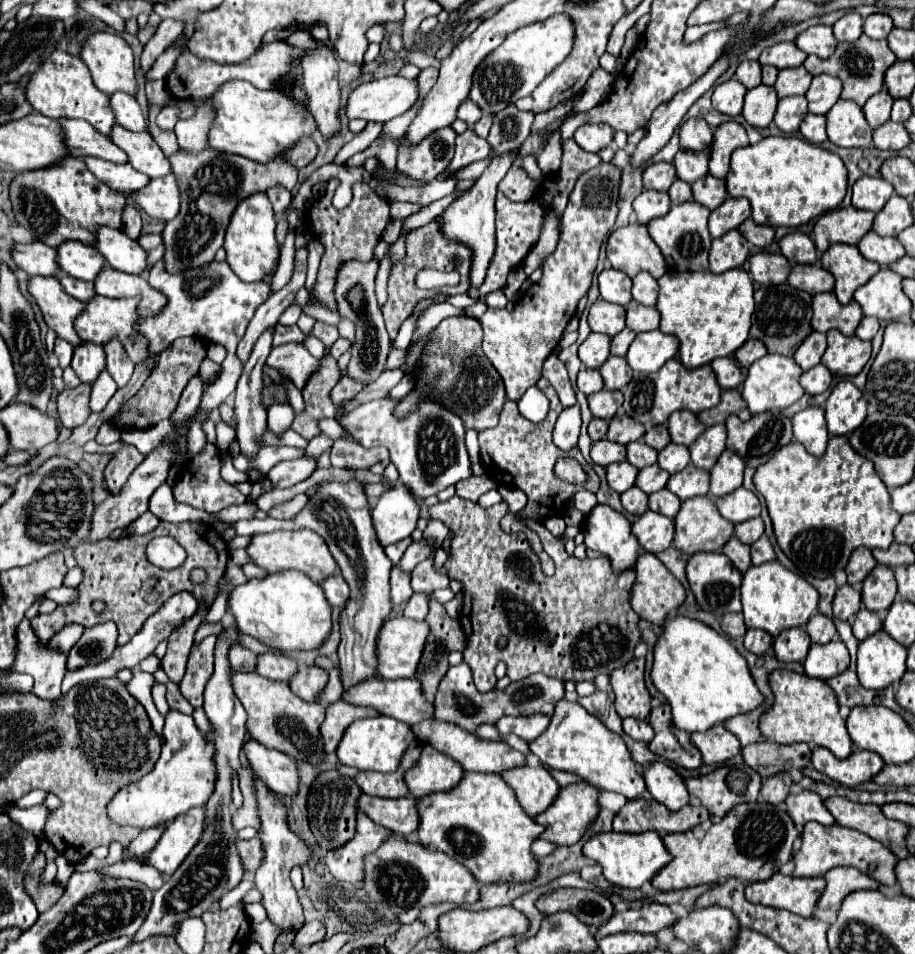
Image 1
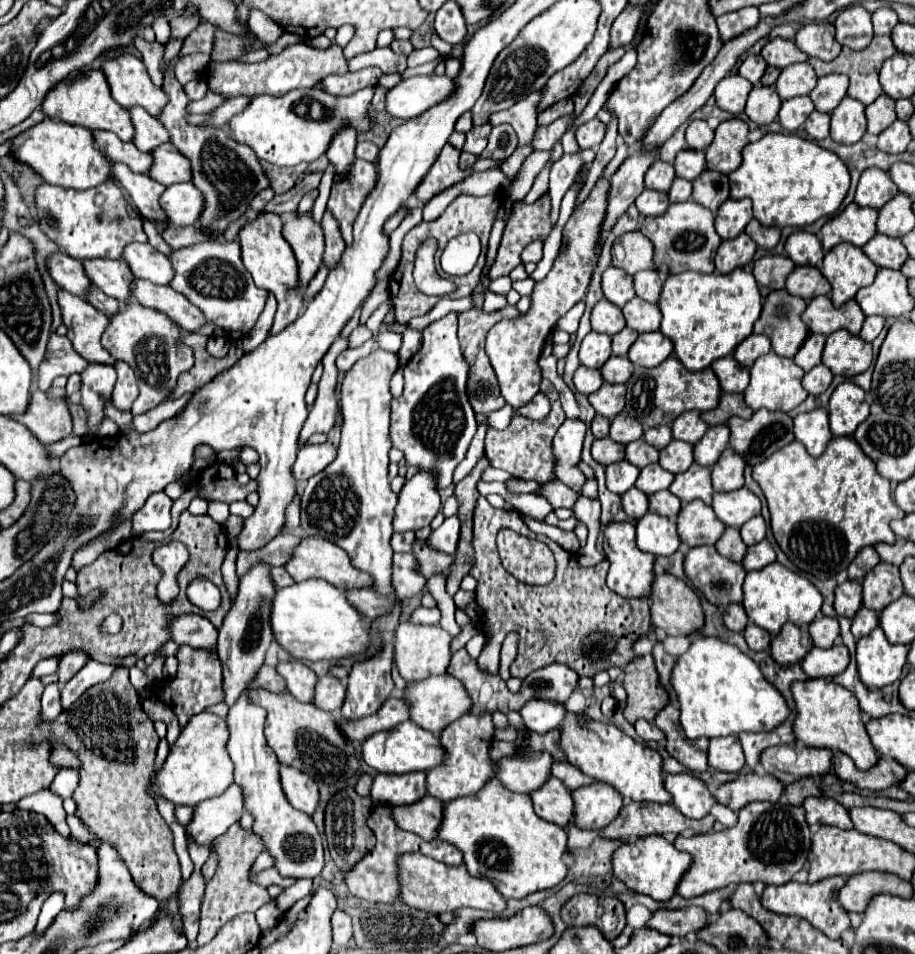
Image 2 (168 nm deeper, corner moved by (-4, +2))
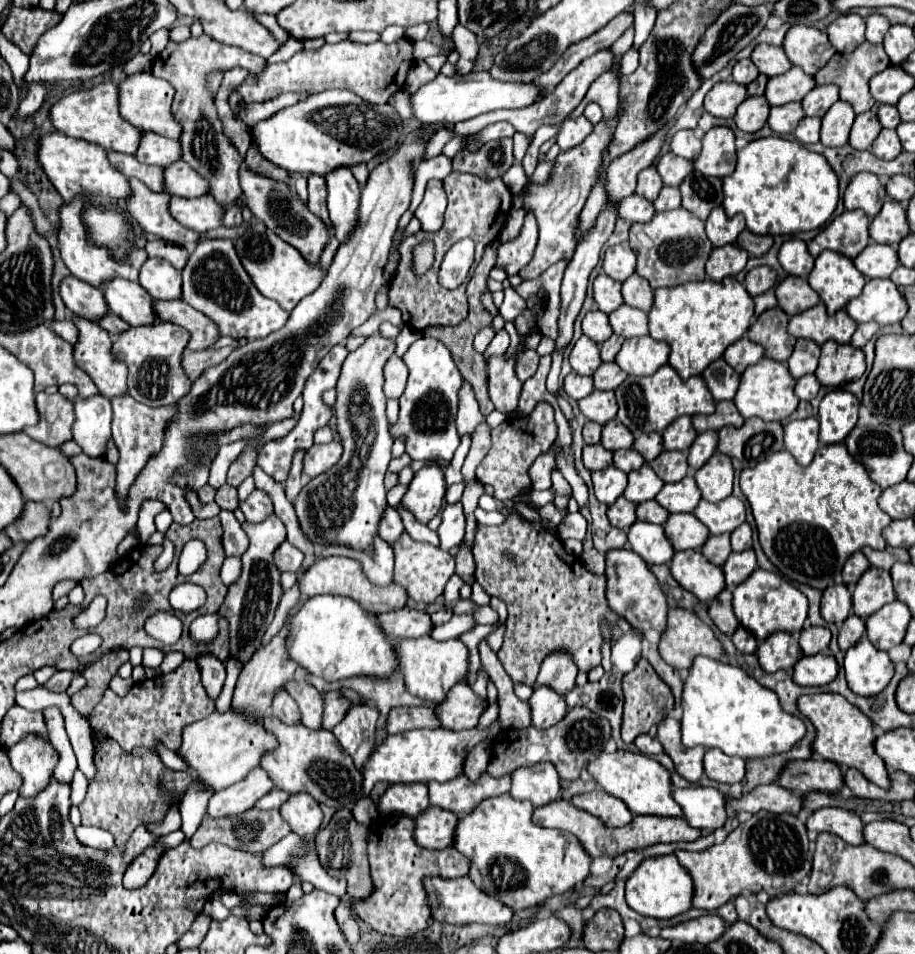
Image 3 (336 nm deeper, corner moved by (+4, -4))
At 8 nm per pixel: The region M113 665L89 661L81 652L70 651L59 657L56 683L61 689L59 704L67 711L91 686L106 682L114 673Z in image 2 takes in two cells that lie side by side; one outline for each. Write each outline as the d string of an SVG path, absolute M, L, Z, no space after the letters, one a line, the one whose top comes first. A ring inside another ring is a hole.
M70 651L65 657L59 657L56 683L59 687L64 687L66 683L77 674L79 670L89 662L89 658L81 652Z
M89 661L73 676L64 687L61 687L59 704L63 711L67 711L78 698L89 690L91 686L106 682L114 673L113 665L102 665L102 662Z

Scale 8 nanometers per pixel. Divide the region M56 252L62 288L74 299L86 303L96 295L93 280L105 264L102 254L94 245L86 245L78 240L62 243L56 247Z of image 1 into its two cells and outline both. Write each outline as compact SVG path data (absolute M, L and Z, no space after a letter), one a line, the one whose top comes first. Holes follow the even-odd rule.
M68 240L56 247L57 264L61 274L93 282L105 260L94 245L86 245L78 240Z
M66 273L60 274L59 282L65 292L82 303L86 303L87 300L90 300L90 297L96 295L93 282L73 278Z

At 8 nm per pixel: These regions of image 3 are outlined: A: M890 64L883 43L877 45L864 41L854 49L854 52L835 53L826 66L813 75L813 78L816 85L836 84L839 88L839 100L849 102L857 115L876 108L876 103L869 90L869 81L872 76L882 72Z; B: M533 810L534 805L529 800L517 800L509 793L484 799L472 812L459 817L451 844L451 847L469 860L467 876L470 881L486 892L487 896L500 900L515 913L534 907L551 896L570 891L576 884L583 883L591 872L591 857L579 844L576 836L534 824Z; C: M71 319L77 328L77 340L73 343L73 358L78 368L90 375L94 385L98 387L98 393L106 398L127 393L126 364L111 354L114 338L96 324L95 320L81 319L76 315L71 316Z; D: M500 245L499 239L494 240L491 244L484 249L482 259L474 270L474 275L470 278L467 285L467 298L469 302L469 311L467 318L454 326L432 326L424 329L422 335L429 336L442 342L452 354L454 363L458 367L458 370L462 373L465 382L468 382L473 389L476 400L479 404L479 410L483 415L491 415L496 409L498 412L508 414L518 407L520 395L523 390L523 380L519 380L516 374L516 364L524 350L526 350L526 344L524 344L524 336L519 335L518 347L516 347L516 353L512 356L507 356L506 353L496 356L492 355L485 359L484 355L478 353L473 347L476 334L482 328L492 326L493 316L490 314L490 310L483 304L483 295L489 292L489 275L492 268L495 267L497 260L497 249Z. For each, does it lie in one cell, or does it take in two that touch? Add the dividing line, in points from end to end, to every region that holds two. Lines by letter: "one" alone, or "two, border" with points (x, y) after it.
A: one
B: one
C: one
D: two, border (485, 359), (484, 370), (488, 395), (495, 408)

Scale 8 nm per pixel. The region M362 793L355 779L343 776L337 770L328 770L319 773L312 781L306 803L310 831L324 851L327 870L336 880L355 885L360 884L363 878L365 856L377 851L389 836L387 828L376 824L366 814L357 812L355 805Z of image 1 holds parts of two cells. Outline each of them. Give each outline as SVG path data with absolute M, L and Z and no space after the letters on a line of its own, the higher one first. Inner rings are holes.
M337 770L321 772L312 781L306 803L308 823L316 842L324 852L339 848L354 836L357 825L355 805L362 793L355 779L343 776Z
M357 812L354 836L339 848L324 852L327 870L336 880L350 884L360 884L363 878L363 861L367 854L377 851L389 836L387 828L376 824L371 818Z

